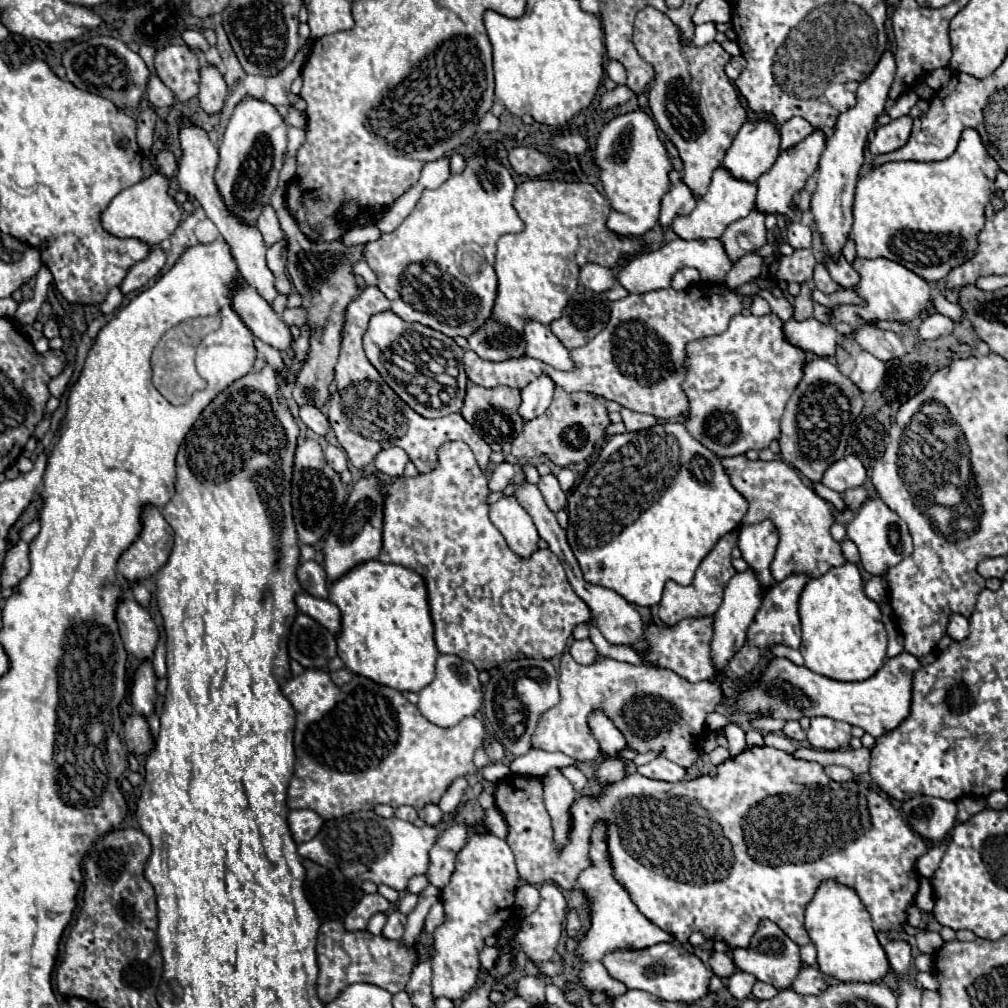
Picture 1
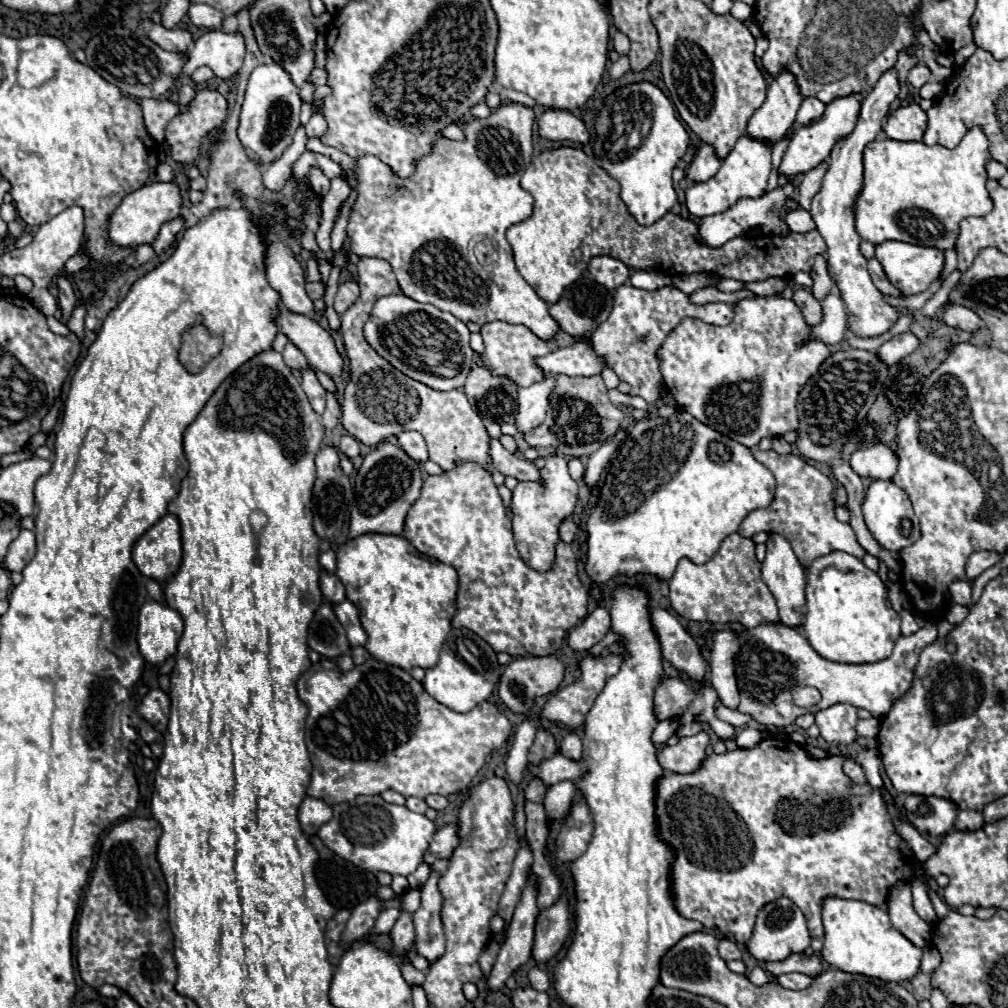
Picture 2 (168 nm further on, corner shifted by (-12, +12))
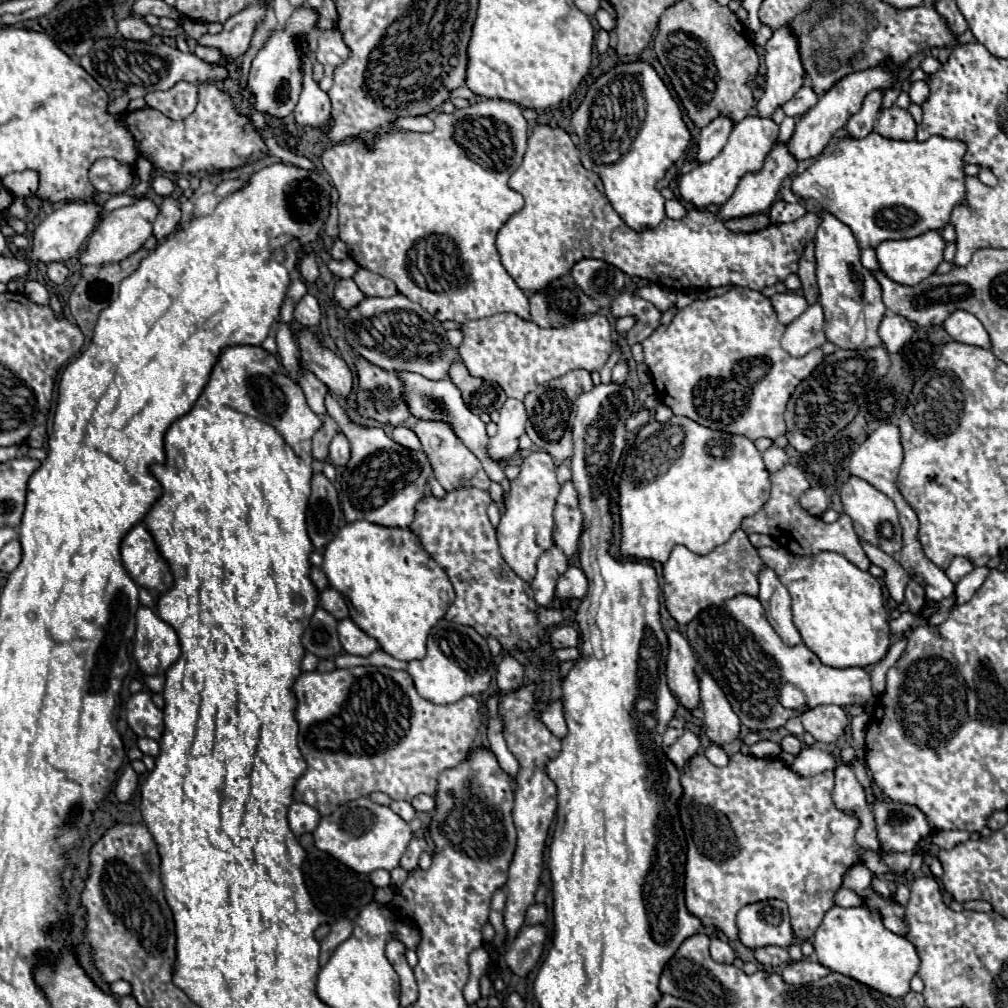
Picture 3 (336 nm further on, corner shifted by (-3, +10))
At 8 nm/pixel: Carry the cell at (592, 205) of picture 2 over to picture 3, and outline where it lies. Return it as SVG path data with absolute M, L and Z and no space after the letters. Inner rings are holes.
M537 124L529 134L529 146L523 156L521 166L511 174L509 186L517 190L525 198L523 210L515 212L497 234L497 250L505 270L517 282L517 286L525 292L537 292L545 288L551 280L567 274L575 262L583 258L597 258L609 262L623 270L629 276L647 278L659 286L669 290L707 290L719 286L743 286L751 290L763 290L765 286L783 282L789 274L797 274L799 258L805 250L805 244L815 238L815 230L819 226L819 214L807 212L803 218L787 224L769 224L757 232L731 232L721 216L709 210L689 208L687 216L681 220L665 218L651 234L637 234L631 230L619 214L609 204L603 182L597 174L585 170L579 160L579 150L573 144L571 136L563 128L551 128L545 124Z

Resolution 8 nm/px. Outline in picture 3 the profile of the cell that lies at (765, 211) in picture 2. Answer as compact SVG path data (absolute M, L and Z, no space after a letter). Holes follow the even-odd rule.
M773 142L765 162L763 162L763 168L759 172L751 172L751 174L745 174L735 190L735 194L731 196L731 200L727 200L719 214L723 220L727 218L739 218L739 216L749 216L749 214L759 214L759 212L765 212L773 202L775 202L775 196L777 196L777 190L783 182L783 178L787 178L789 174L793 174L797 168L797 160L795 156L789 152L787 148L787 142Z

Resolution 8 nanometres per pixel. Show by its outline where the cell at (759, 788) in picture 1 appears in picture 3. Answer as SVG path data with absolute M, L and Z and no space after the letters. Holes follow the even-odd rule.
M751 754L731 756L725 768L707 760L707 756L693 756L687 770L681 774L683 782L683 828L687 834L687 872L685 872L685 902L687 910L695 914L705 926L717 926L729 940L737 940L735 916L739 908L751 902L777 898L789 904L791 926L795 936L811 940L825 912L833 908L833 896L841 888L843 874L859 862L863 848L855 844L855 830L859 820L851 814L839 812L831 800L833 772L825 770L817 776L805 778L795 774L779 758L755 758Z

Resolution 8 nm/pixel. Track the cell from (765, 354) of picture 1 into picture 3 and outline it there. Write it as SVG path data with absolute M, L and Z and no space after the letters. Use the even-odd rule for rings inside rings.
M733 286L723 296L691 302L677 312L669 326L655 328L653 334L641 342L645 364L651 372L659 400L675 414L687 416L707 428L743 434L751 440L775 440L777 436L785 434L783 412L791 392L823 362L821 350L811 350L803 358L789 356L779 344L783 328L785 326L775 320L771 300L751 288Z

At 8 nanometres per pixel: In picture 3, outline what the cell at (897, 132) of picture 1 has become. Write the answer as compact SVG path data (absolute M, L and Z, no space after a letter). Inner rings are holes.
M891 106L881 110L875 132L891 140L915 140L915 122L907 110Z

